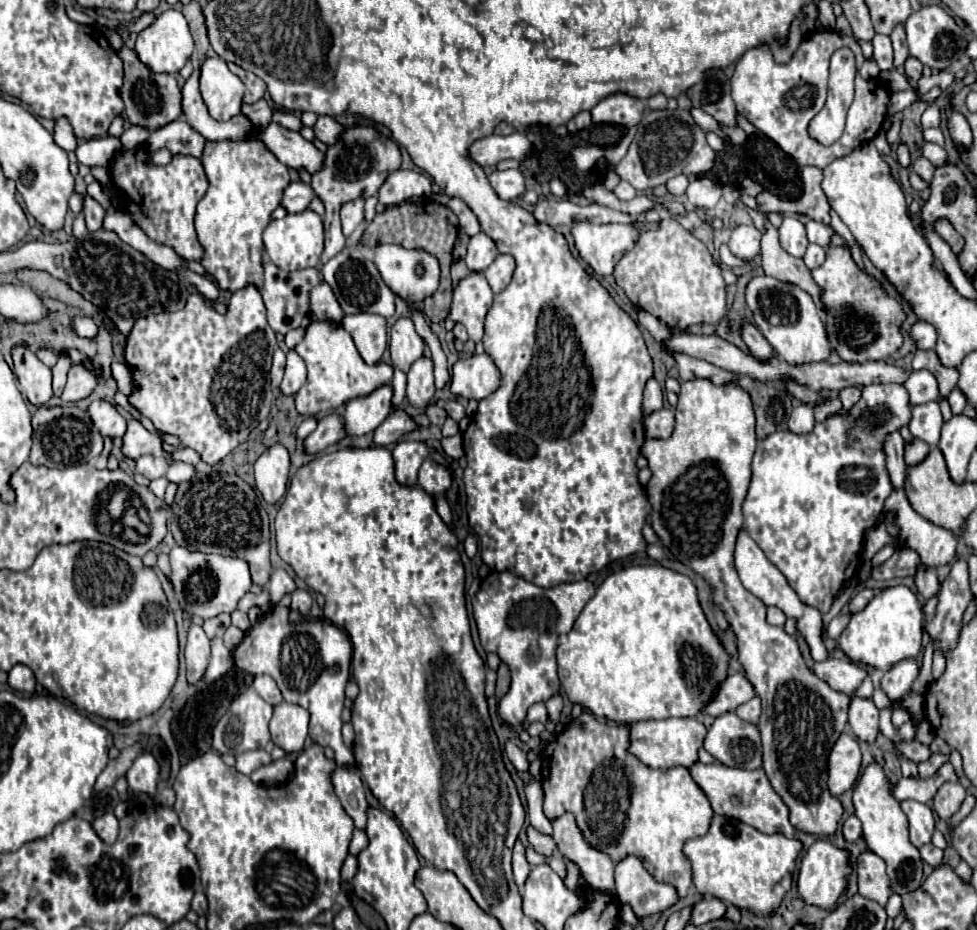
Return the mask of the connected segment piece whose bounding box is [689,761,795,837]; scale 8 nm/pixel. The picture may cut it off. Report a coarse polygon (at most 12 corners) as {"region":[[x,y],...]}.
{"region":[[693,763],[713,811],[793,837],[763,769]]}

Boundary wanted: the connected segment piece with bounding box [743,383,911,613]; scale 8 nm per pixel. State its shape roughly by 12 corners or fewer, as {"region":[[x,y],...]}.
{"region":[[903,385],[757,445],[745,529],[827,613],[891,493]]}

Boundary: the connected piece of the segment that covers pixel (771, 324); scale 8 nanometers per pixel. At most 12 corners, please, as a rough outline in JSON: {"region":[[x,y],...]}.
{"region":[[765,275],[747,283],[763,337],[789,365],[829,359],[817,305]]}

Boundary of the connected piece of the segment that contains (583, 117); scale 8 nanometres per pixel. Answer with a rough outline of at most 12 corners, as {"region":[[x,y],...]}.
{"region":[[581,111],[567,123],[569,133],[591,127],[591,113]]}

